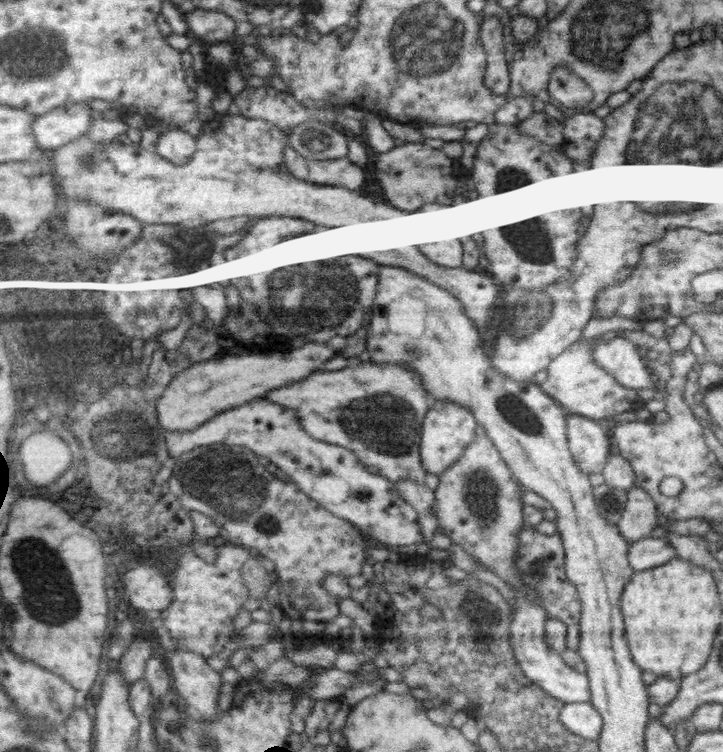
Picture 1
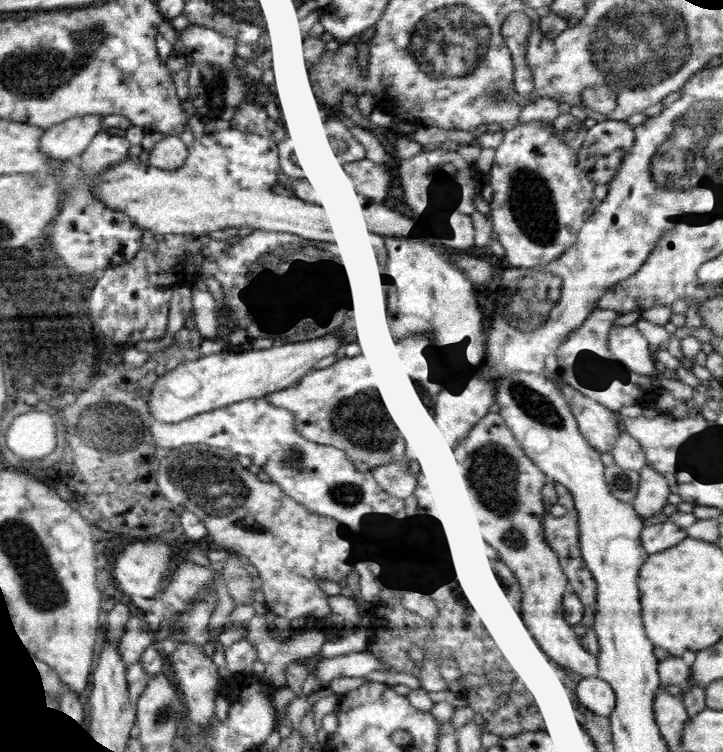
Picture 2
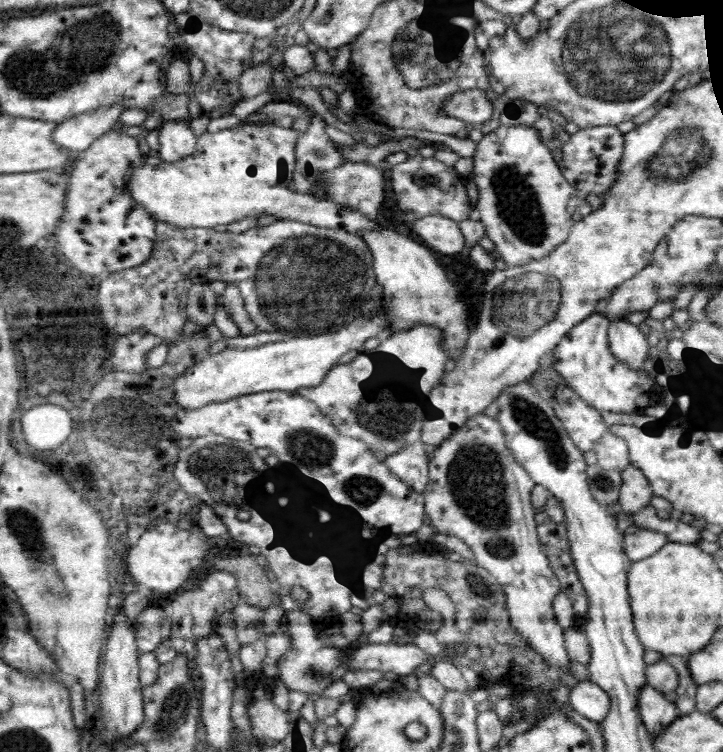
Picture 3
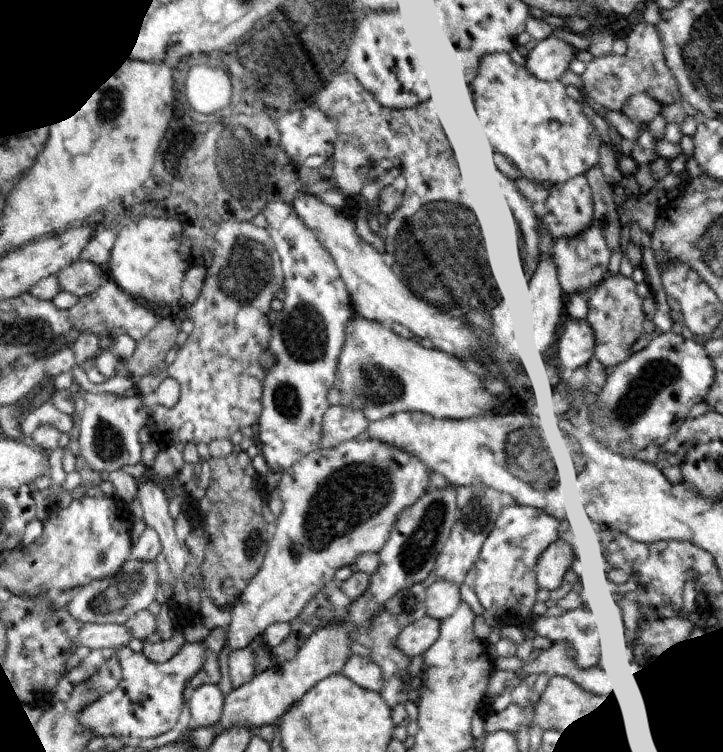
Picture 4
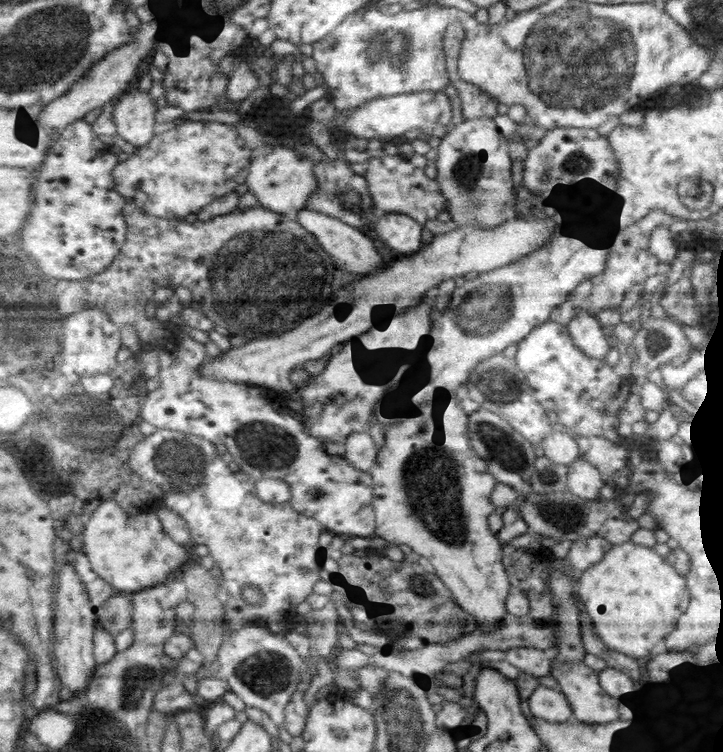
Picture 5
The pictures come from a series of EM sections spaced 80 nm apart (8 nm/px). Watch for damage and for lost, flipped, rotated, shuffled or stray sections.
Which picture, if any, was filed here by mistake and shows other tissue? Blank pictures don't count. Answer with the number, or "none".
none

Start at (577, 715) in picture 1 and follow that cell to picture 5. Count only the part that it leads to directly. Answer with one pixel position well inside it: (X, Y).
(546, 703)

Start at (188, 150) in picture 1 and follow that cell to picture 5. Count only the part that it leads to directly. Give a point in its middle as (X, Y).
(135, 115)

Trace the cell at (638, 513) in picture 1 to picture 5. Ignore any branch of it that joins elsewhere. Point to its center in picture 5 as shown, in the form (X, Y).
(584, 480)

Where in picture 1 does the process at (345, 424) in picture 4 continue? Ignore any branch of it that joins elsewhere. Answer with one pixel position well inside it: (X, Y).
(422, 498)

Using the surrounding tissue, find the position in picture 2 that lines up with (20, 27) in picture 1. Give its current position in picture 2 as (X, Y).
(20, 46)

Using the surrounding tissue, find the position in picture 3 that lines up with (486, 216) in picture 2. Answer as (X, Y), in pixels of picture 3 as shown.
(473, 221)

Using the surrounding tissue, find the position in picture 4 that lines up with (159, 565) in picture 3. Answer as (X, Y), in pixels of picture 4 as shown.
(133, 252)

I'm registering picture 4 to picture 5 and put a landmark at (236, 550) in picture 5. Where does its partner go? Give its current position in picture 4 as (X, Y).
(199, 359)

